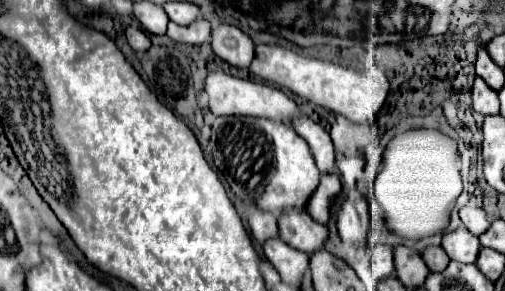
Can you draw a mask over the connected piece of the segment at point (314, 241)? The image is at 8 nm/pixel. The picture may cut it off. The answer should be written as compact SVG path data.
M294 210L294 212L282 212L278 216L278 228L280 236L286 244L292 248L312 254L322 250L326 238L328 238L328 228L314 222L304 210Z

